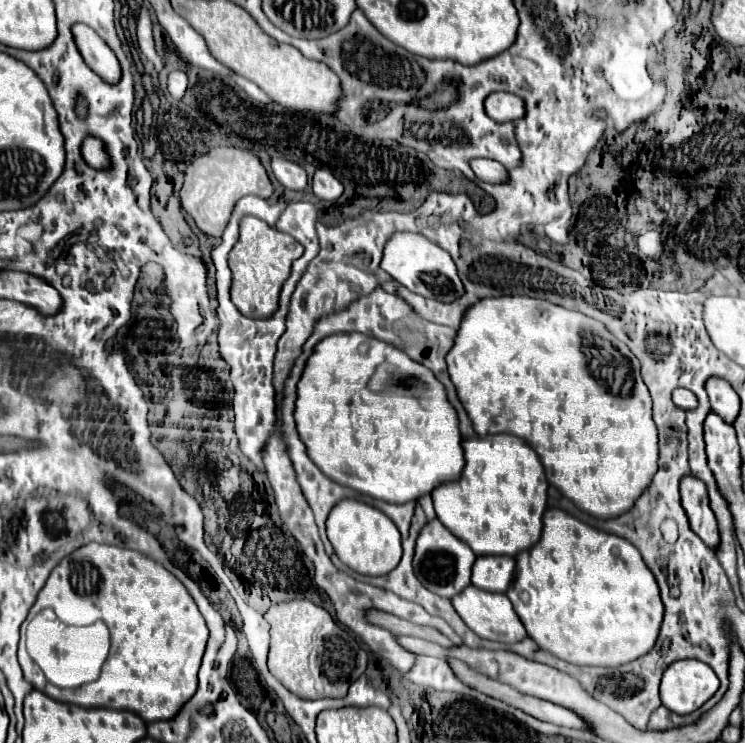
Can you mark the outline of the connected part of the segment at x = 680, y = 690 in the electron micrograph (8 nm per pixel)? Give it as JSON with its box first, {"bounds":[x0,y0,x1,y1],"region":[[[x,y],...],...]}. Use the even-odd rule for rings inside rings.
{"bounds":[660,660,720,714],"region":[[[678,660],[662,676],[660,700],[674,714],[690,714],[720,688],[714,670],[700,660]]]}

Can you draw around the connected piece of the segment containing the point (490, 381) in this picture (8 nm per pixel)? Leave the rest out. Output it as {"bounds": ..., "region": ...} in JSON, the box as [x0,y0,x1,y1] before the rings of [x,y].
{"bounds":[446,296,658,520],"region":[[[530,296],[486,298],[486,300],[478,302],[478,306],[470,306],[470,310],[466,312],[466,318],[462,320],[462,326],[454,340],[454,348],[446,356],[446,362],[448,362],[450,380],[456,386],[458,398],[462,400],[472,424],[474,424],[476,434],[480,434],[480,436],[514,434],[514,436],[526,440],[540,456],[540,462],[546,468],[546,478],[550,478],[552,486],[556,486],[568,500],[572,500],[586,514],[608,520],[608,518],[618,518],[618,516],[626,514],[634,506],[636,498],[640,498],[648,490],[648,486],[654,478],[654,472],[658,470],[658,432],[656,432],[656,424],[652,420],[652,398],[648,394],[646,384],[642,382],[638,358],[622,342],[614,340],[612,334],[602,326],[604,326],[602,322],[598,322],[586,314],[566,310],[562,306],[554,306],[546,300],[538,300],[538,298],[530,298]]]}

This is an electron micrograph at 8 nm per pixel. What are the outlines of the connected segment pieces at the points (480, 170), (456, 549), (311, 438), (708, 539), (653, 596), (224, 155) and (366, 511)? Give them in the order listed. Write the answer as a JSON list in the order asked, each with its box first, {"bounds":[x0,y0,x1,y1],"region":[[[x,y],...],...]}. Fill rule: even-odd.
[{"bounds":[472,158,508,184],"region":[[[478,158],[472,162],[472,170],[474,174],[488,182],[488,184],[502,184],[508,180],[508,170],[504,164],[496,162],[496,160],[486,160],[486,158]]]},{"bounds":[414,520,476,598],"region":[[[432,520],[422,528],[416,540],[414,574],[430,592],[442,598],[454,598],[466,586],[470,586],[470,574],[472,574],[474,560],[476,556],[470,550],[470,546],[466,546],[466,542],[456,538],[440,520]]]},{"bounds":[294,334,464,504],"region":[[[336,334],[314,348],[314,354],[306,362],[304,376],[298,382],[294,418],[300,438],[308,448],[308,456],[328,478],[390,504],[416,502],[436,486],[458,480],[464,470],[460,422],[454,406],[448,402],[444,384],[430,374],[426,366],[372,336]],[[384,362],[396,368],[398,380],[394,384],[386,384],[382,392],[374,392],[368,388],[368,382],[374,376],[376,366]]]},{"bounds":[680,474,718,546],"region":[[[686,474],[680,482],[680,496],[690,520],[690,528],[706,542],[706,546],[718,546],[718,528],[714,512],[710,508],[706,484],[694,474]]]},{"bounds":[506,508,664,668],"region":[[[560,508],[544,512],[542,538],[532,550],[516,556],[516,578],[506,592],[528,636],[550,654],[576,666],[616,668],[648,654],[658,638],[664,604],[652,570],[640,552],[624,538],[596,530]]]},{"bounds":[180,146,272,236],"region":[[[232,146],[210,148],[204,156],[196,158],[186,168],[184,186],[180,192],[182,208],[194,218],[196,226],[208,236],[222,236],[238,198],[248,194],[268,198],[272,194],[272,182],[258,156]]]},{"bounds":[326,498,402,576],"region":[[[344,498],[334,506],[326,520],[328,540],[334,546],[336,556],[354,572],[366,574],[366,576],[382,576],[394,570],[402,558],[402,544],[400,544],[400,532],[396,524],[382,514],[380,510],[362,504],[352,498]]]}]

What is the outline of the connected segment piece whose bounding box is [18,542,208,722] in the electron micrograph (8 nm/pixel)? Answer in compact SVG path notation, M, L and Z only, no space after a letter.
M96 542L86 544L70 556L62 558L62 562L52 570L44 588L38 592L38 598L30 608L28 618L34 618L34 614L44 608L52 608L60 620L66 620L66 624L72 626L86 626L96 620L102 620L112 634L110 656L102 666L100 678L96 682L70 690L58 690L56 686L46 682L42 670L32 662L26 648L18 650L18 662L22 666L24 678L52 700L76 704L82 708L128 710L138 714L144 722L156 722L172 720L198 690L198 668L208 642L208 626L182 582L178 582L162 564L154 562L152 558L118 546L106 546Z

